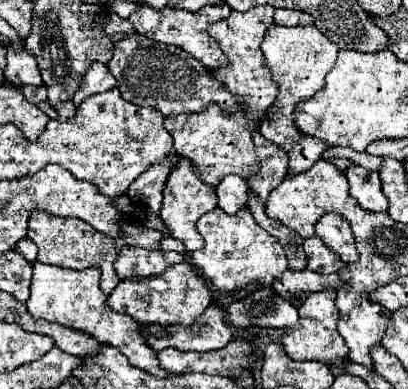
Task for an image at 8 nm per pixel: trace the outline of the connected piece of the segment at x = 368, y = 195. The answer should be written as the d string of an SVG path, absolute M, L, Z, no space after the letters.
M352 164L346 172L350 184L350 196L356 198L358 206L368 212L386 212L388 200L380 190L380 176L378 172L366 170L358 164Z

